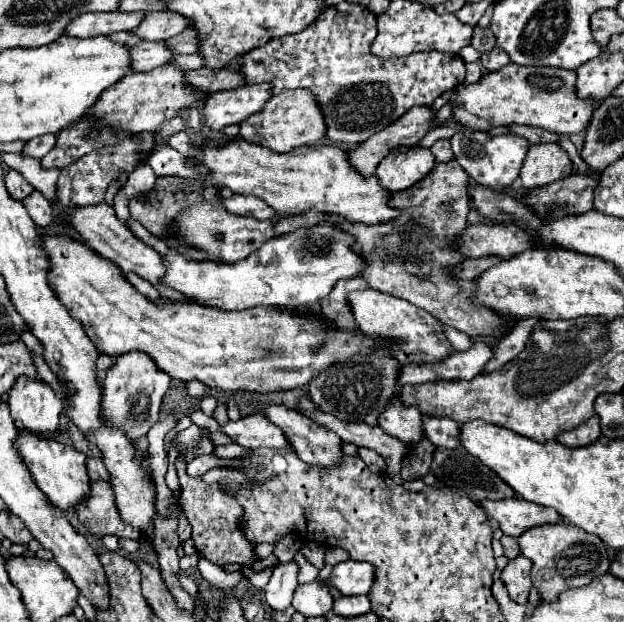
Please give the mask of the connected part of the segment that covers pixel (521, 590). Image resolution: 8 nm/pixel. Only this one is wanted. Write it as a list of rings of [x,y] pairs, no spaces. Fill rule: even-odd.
[[[520,554],[520,556],[512,558],[506,564],[506,568],[502,570],[502,580],[504,580],[506,588],[508,588],[508,594],[518,604],[528,602],[528,592],[532,588],[530,568],[532,568],[532,562]]]

